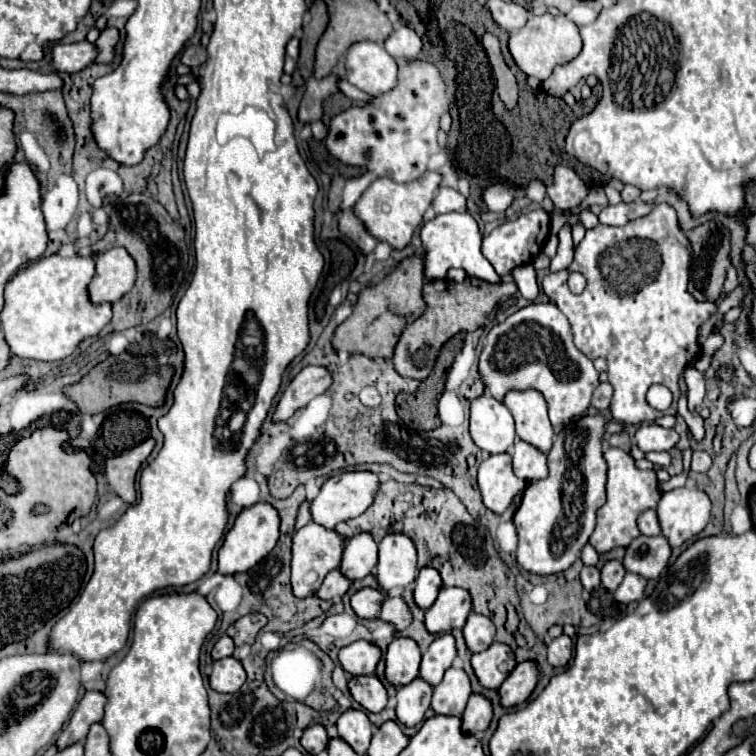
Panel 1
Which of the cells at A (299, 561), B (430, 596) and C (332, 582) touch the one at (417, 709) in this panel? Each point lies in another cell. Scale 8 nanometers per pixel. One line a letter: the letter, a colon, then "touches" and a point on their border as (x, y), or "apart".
A: apart
B: apart
C: apart

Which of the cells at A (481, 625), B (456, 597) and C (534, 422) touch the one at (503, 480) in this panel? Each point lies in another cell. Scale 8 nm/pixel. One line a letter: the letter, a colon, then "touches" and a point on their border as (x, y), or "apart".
A: apart
B: apart
C: apart

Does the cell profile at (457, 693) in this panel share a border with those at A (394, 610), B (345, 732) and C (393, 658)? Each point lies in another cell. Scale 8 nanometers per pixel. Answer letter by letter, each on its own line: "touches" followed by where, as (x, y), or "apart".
A: apart
B: apart
C: apart

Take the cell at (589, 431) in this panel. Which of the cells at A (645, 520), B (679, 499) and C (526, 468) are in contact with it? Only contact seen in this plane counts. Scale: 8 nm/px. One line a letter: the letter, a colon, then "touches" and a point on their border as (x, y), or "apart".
A: apart
B: apart
C: touches (547, 471)

